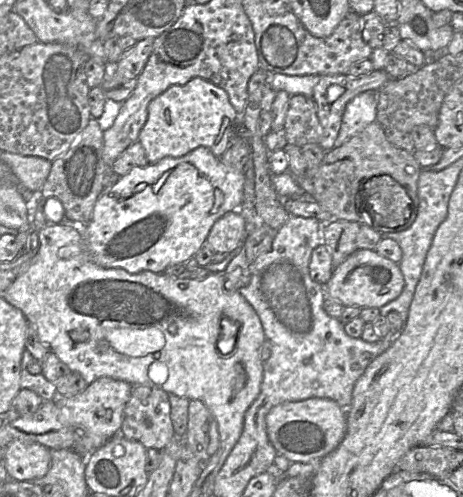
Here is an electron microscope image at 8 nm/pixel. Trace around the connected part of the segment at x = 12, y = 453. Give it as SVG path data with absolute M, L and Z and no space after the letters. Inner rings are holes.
M13 440L4 449L10 479L33 481L47 474L51 466L51 449L38 442Z

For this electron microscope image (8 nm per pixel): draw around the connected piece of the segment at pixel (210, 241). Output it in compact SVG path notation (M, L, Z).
M230 211L212 226L206 244L214 253L229 254L242 247L246 239L246 221L239 211Z

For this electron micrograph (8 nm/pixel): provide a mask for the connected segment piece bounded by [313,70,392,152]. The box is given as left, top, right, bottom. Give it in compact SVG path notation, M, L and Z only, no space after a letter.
M374 70L369 74L359 76L349 74L321 75L313 92L313 100L316 103L317 116L321 125L319 146L326 152L335 147L346 105L355 96L368 90L380 90L391 79L386 70Z

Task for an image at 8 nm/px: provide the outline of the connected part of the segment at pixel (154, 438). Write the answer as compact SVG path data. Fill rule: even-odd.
M135 385L124 409L119 434L127 439L140 442L146 449L155 448L162 451L175 437L170 412L168 393L147 385Z

